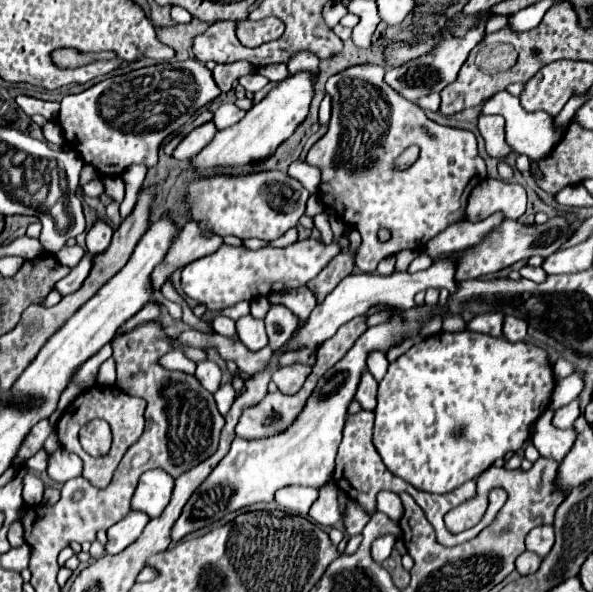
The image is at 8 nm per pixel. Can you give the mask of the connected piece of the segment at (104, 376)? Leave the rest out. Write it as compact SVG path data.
M113 357L108 358L100 366L97 384L100 386L113 386L116 381L116 363Z

